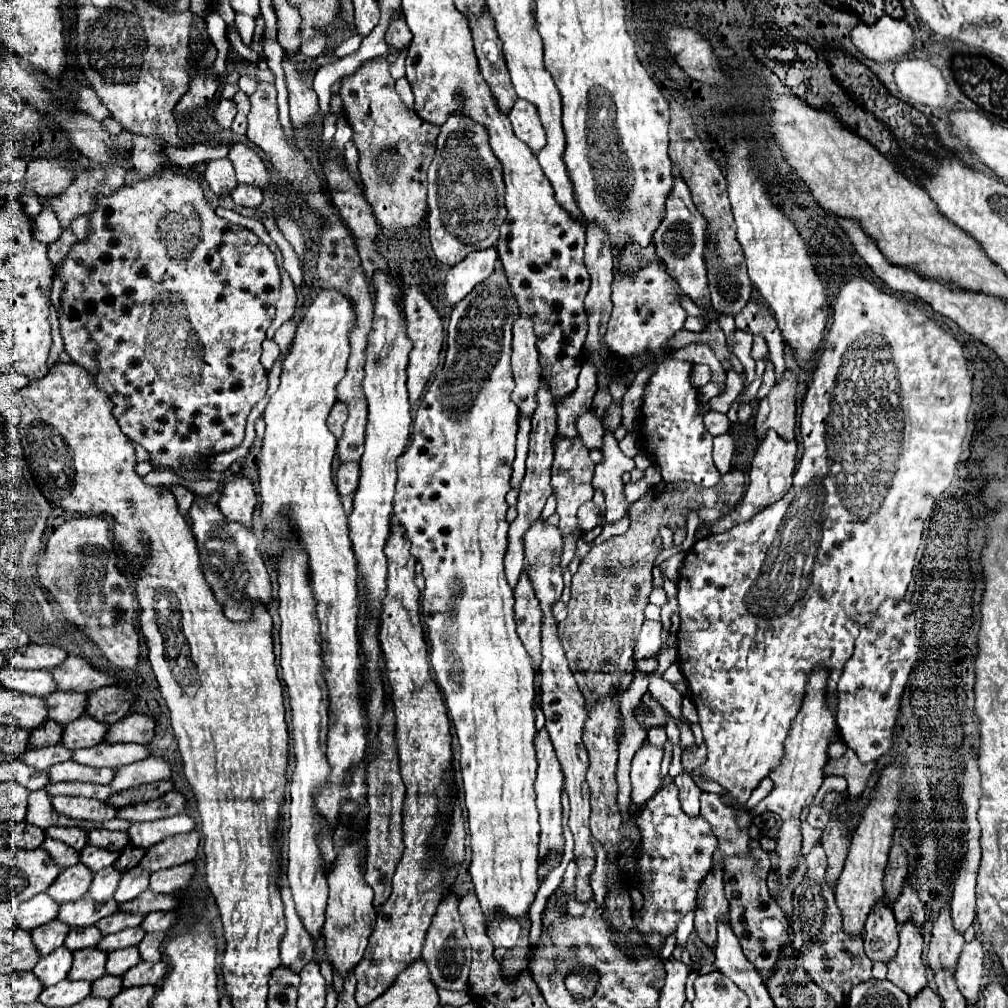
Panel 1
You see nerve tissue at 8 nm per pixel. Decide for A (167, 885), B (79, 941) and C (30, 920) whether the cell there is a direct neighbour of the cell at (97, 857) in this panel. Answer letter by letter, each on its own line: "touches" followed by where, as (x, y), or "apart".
A: apart
B: apart
C: apart

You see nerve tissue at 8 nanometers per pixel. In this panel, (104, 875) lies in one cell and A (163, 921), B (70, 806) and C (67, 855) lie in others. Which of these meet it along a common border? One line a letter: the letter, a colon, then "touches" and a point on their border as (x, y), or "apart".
A: apart
B: apart
C: apart

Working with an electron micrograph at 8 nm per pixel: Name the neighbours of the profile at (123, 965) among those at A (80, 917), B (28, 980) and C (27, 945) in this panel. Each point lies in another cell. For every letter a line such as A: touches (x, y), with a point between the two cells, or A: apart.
A: apart
B: apart
C: apart

